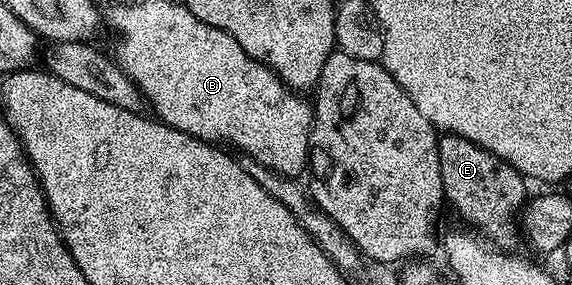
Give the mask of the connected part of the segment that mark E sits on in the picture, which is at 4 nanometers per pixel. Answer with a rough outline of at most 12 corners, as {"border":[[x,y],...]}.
{"border":[[442,135],[445,199],[470,229],[516,249],[526,177]]}

